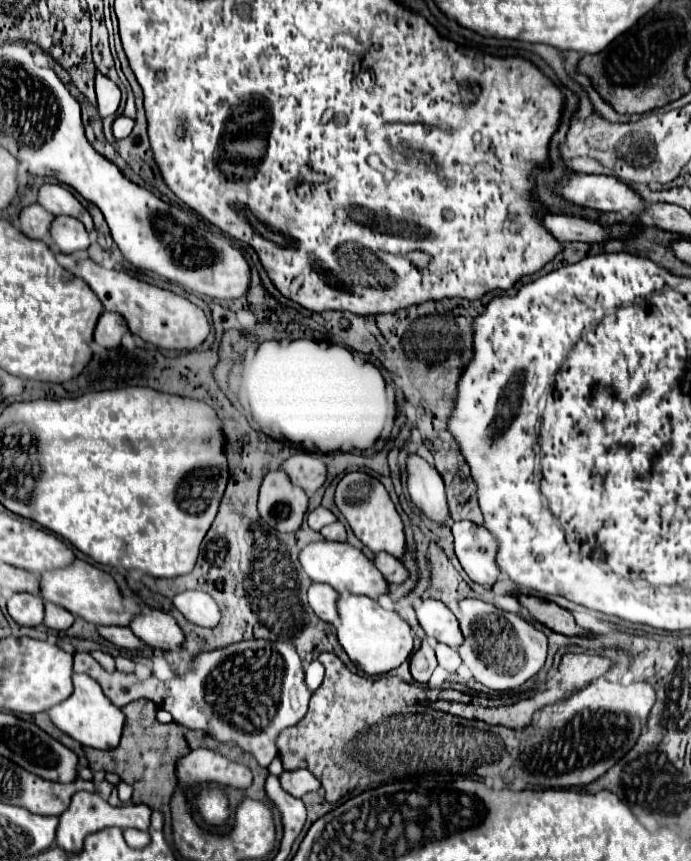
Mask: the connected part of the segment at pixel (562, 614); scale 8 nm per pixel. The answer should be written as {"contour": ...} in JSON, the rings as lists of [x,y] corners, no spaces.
{"contour":[[[517,594],[517,600],[523,608],[529,610],[529,614],[541,622],[543,626],[547,626],[549,630],[553,632],[559,632],[559,634],[565,634],[565,636],[589,636],[587,630],[579,628],[573,620],[573,614],[559,608],[557,604],[553,602],[547,602],[547,600],[541,600],[541,598],[533,598],[533,596],[525,596],[525,594]]]}

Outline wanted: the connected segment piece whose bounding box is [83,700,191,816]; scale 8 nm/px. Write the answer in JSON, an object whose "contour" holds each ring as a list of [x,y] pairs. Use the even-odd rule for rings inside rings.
{"contour":[[[133,700],[127,706],[121,708],[125,714],[125,728],[123,736],[117,748],[111,750],[93,750],[93,748],[83,748],[89,768],[91,770],[105,770],[105,772],[115,772],[123,782],[133,786],[133,804],[147,804],[155,810],[161,810],[165,816],[171,812],[171,798],[175,792],[177,784],[177,762],[191,752],[189,740],[187,740],[187,728],[169,722],[169,724],[159,724],[155,720],[155,706],[149,700]]]}

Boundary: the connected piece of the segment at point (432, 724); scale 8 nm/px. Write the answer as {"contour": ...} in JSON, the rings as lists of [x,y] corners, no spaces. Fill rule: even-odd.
{"contour":[[[321,654],[319,662],[325,666],[325,680],[313,692],[309,710],[301,722],[285,728],[277,736],[277,750],[285,770],[307,768],[311,770],[325,790],[329,802],[337,802],[357,788],[357,792],[367,790],[369,784],[397,782],[419,772],[437,772],[449,768],[449,772],[465,778],[485,780],[501,778],[505,782],[513,778],[523,778],[535,788],[585,788],[597,778],[601,778],[609,768],[613,768],[635,744],[645,730],[649,710],[653,708],[657,694],[649,682],[633,682],[629,686],[613,684],[605,678],[593,680],[589,686],[571,694],[569,698],[539,710],[533,724],[525,730],[511,730],[505,726],[489,726],[477,720],[463,720],[439,710],[419,706],[421,700],[431,700],[429,688],[413,686],[397,676],[359,676],[353,674],[335,654]],[[531,764],[545,764],[545,768],[533,770]]]}

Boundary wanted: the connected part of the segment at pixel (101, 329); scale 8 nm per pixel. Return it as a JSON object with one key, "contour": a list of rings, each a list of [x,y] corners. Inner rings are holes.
{"contour":[[[101,312],[97,326],[95,326],[95,334],[93,340],[103,346],[103,348],[115,348],[121,344],[121,334],[127,330],[125,318],[121,318],[121,314],[117,312]]]}

